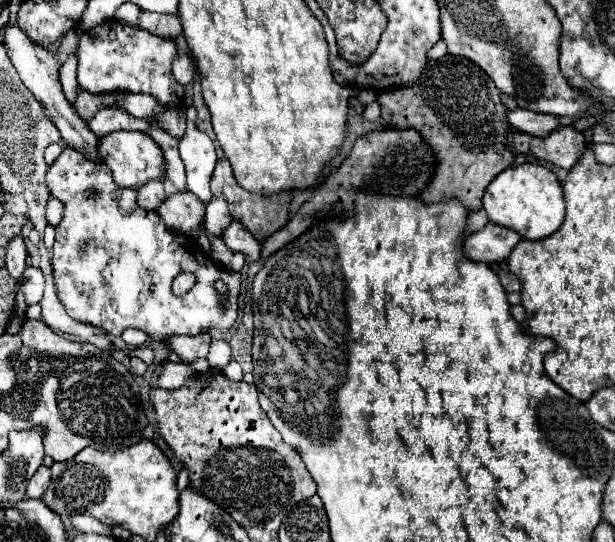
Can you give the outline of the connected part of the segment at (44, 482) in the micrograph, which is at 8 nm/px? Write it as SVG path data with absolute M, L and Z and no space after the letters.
M42 465L42 467L34 473L32 481L28 481L26 497L28 497L28 499L38 499L38 497L42 497L42 493L44 493L46 487L48 487L48 483L50 483L50 469L48 469L46 465Z

